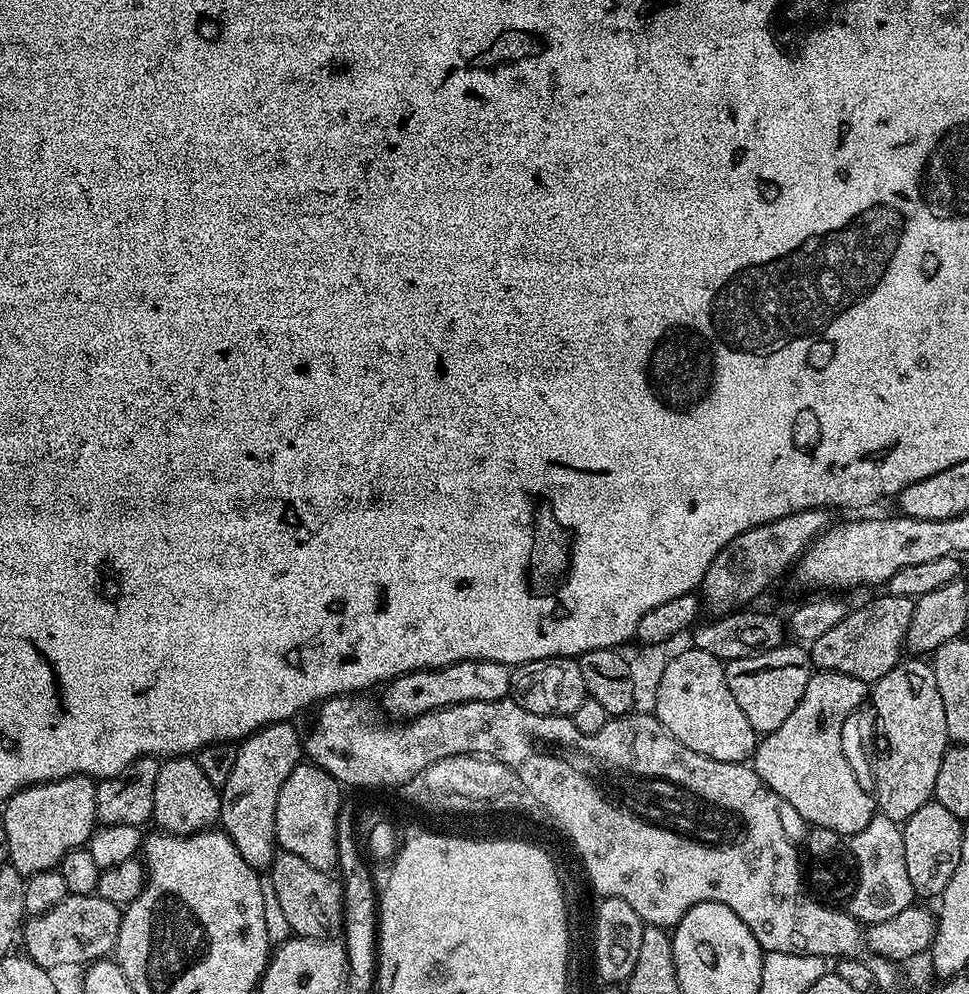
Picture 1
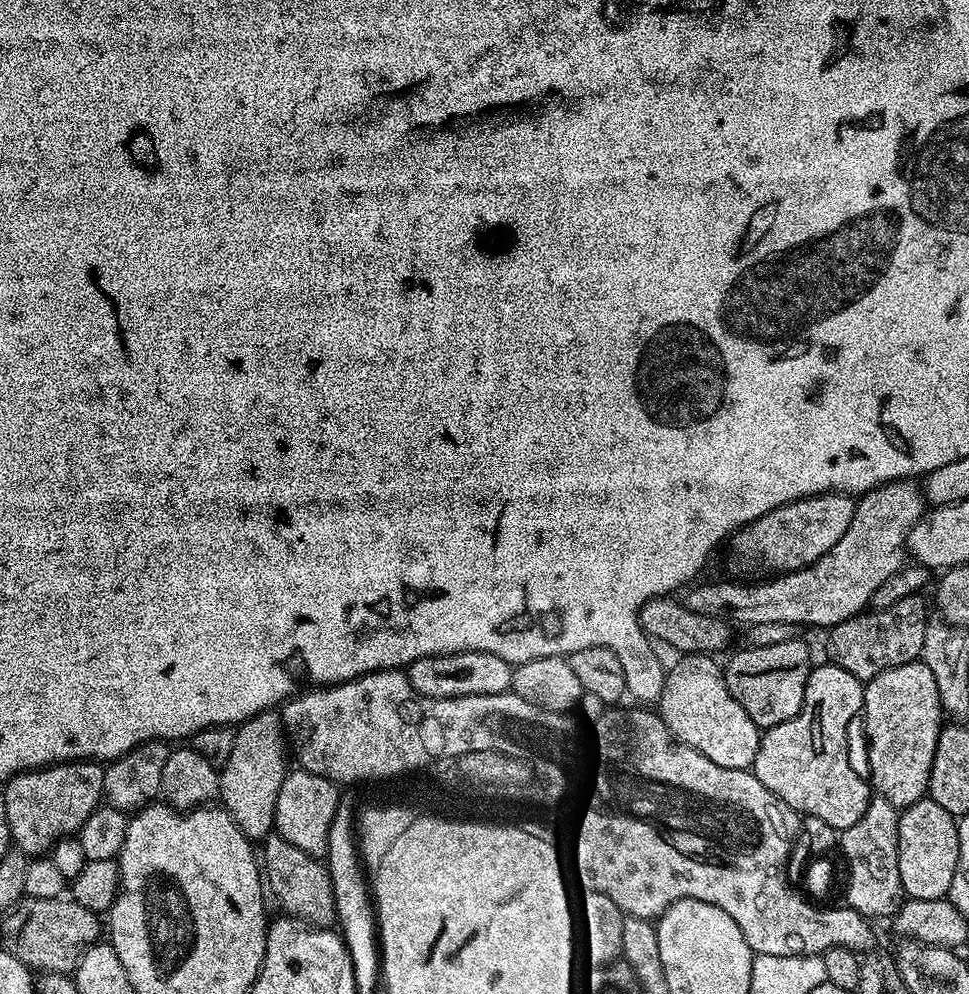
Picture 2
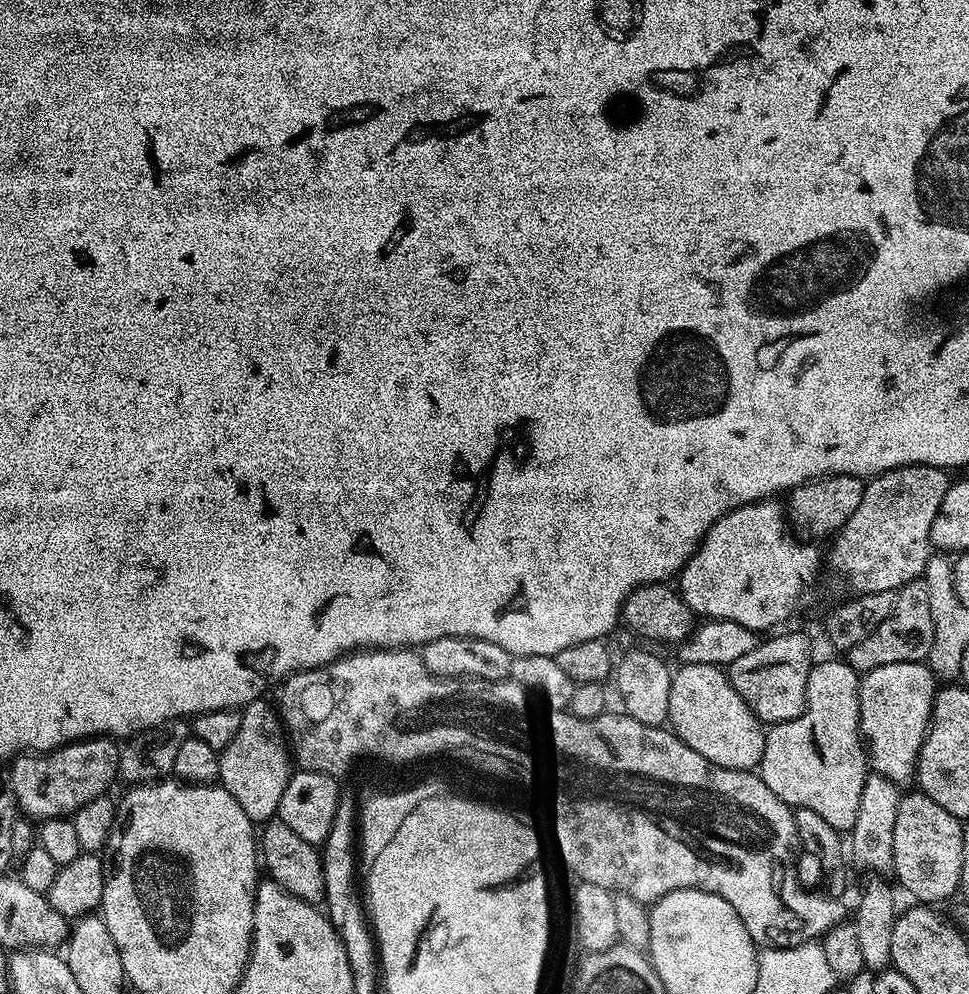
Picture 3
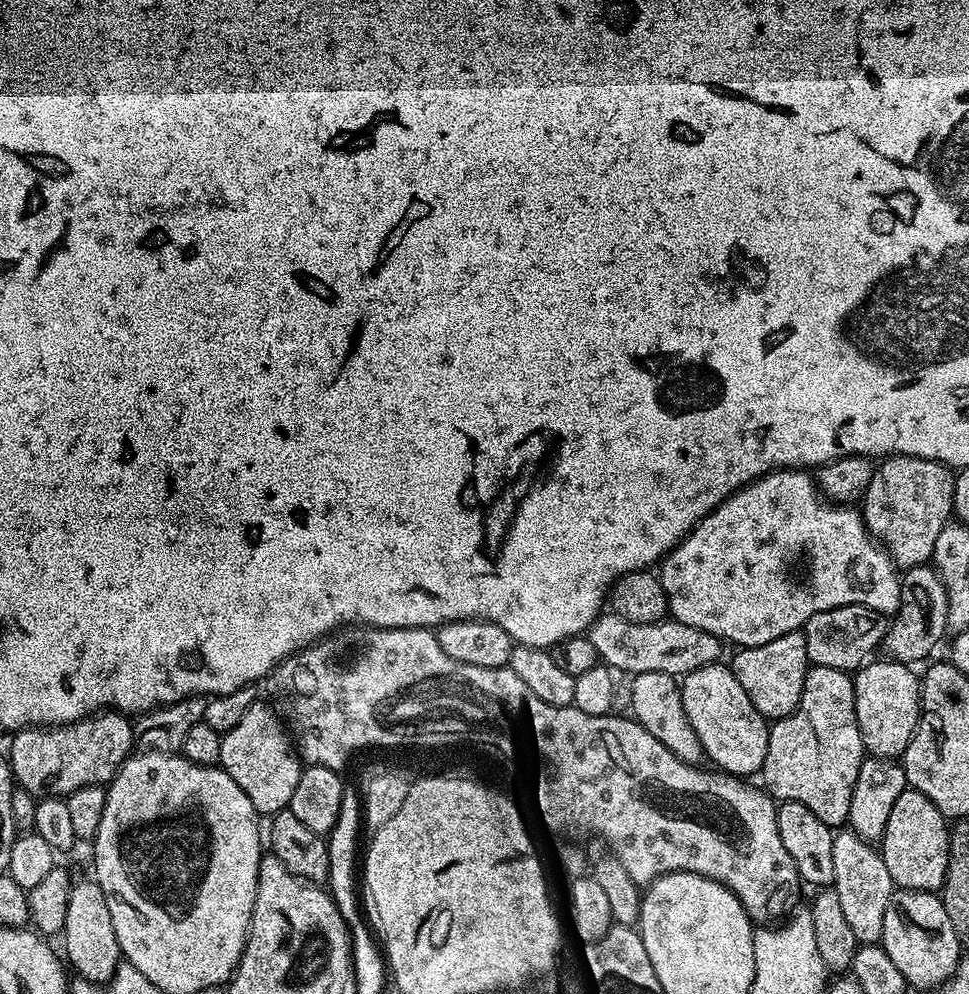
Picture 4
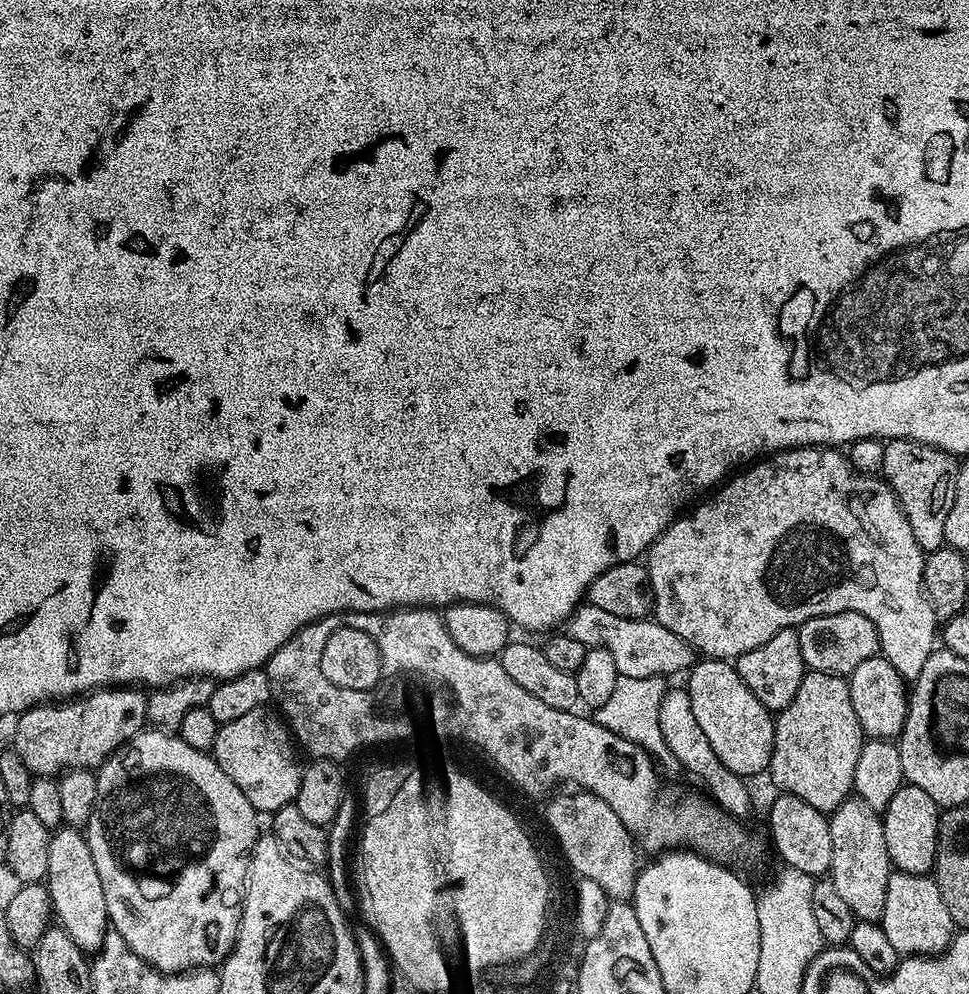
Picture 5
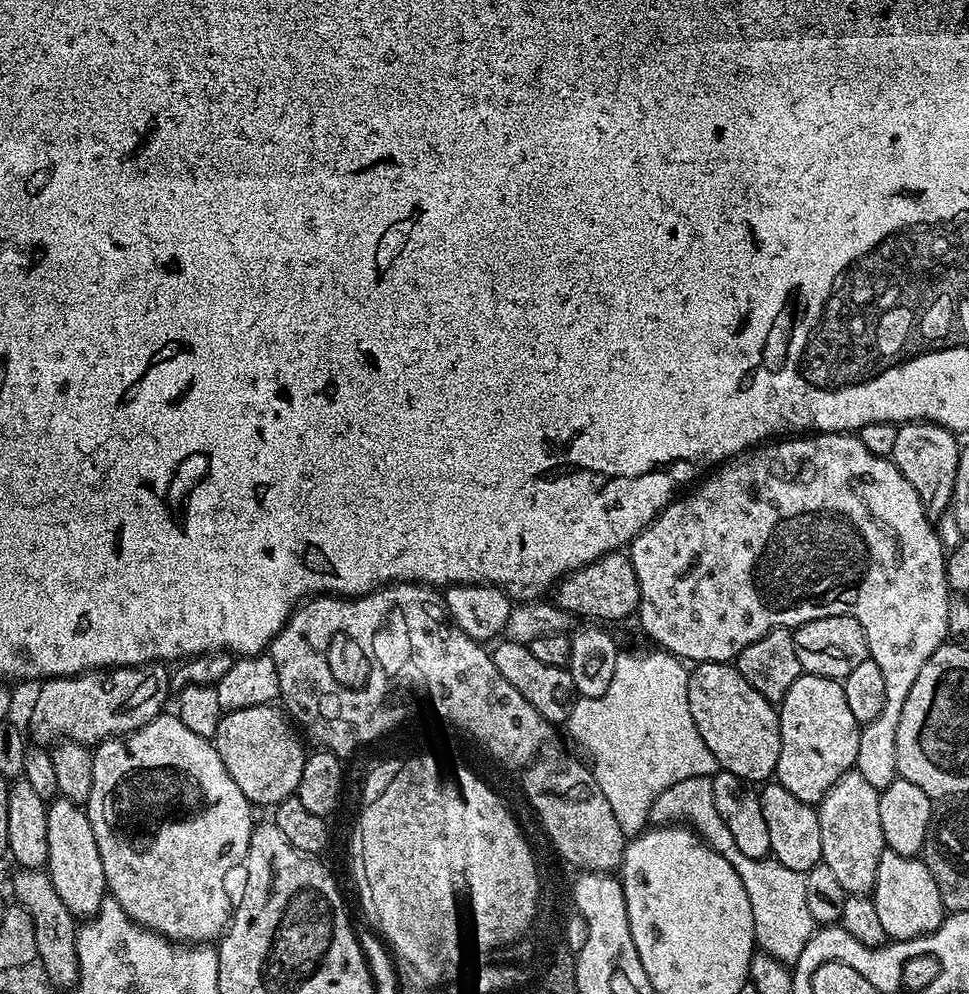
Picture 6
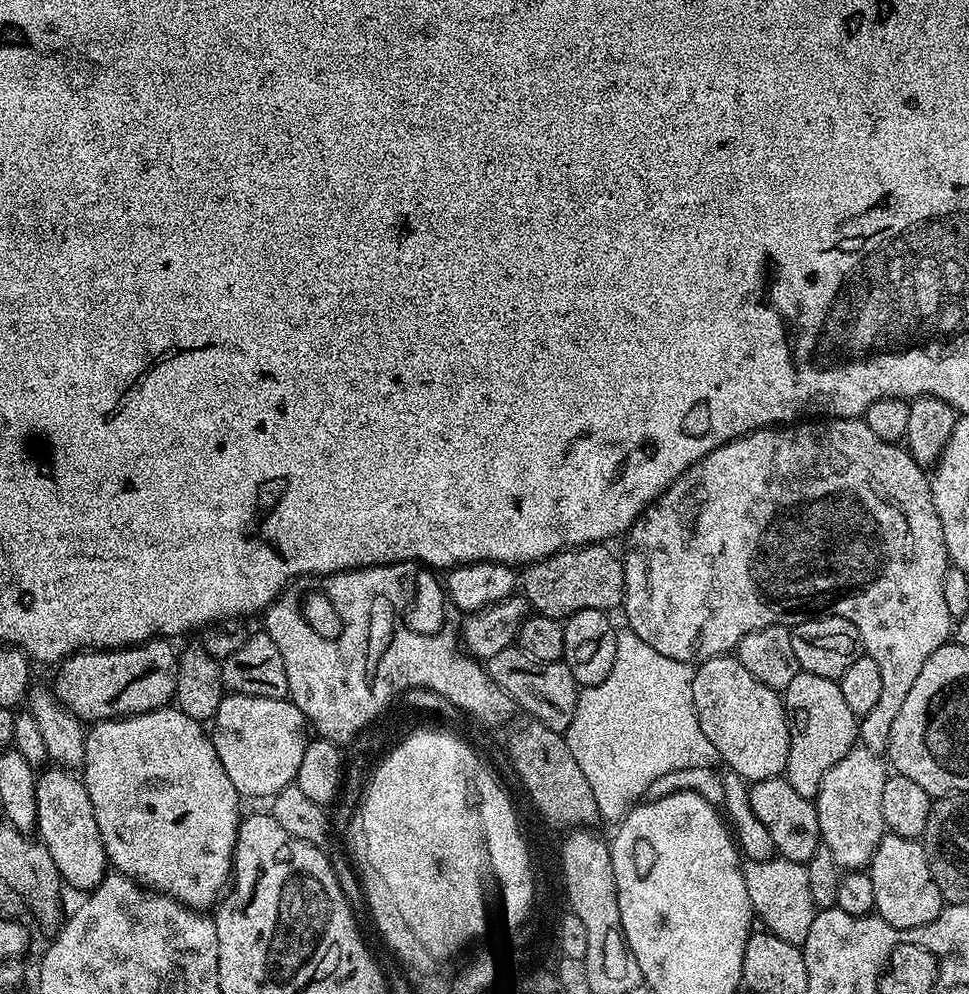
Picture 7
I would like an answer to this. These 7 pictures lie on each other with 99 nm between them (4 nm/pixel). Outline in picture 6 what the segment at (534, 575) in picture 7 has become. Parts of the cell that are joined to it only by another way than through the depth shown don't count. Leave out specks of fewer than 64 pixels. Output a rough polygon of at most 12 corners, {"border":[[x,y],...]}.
{"border":[[611,552],[554,588],[554,602],[592,622],[635,617],[638,574]]}

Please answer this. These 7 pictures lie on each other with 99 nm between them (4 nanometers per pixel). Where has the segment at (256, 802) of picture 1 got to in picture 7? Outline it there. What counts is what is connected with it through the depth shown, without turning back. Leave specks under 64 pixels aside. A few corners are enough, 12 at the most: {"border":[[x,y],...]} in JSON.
{"border":[[225,694],[210,721],[244,798],[293,783],[310,739],[291,699]]}

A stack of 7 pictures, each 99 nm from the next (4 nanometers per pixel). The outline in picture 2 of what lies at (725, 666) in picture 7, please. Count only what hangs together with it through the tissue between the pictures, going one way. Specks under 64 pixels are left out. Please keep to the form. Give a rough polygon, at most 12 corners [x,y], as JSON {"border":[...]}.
{"border":[[684,654],[658,715],[723,768],[751,769],[761,729],[721,665]]}

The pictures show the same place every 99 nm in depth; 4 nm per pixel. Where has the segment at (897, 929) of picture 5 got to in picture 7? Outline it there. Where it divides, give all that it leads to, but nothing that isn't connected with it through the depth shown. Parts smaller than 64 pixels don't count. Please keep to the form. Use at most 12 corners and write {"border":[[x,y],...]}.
{"border":[[885,834],[872,855],[875,911],[895,928],[946,907],[920,840]]}

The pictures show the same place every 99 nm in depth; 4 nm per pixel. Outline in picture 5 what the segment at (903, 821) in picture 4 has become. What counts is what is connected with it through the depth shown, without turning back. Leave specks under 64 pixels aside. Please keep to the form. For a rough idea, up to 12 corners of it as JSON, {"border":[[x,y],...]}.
{"border":[[904,783],[882,809],[895,871],[936,866],[940,805]]}

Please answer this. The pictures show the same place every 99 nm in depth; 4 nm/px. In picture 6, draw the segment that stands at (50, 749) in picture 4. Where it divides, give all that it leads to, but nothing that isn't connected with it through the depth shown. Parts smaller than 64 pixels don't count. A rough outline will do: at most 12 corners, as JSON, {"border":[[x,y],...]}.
{"border":[[163,663],[43,681],[31,739],[95,746],[165,711]]}

